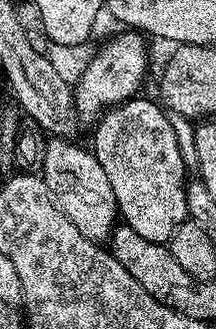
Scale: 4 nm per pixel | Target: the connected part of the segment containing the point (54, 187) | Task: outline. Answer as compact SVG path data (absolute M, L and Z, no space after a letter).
M48 138L41 174L55 204L65 213L65 217L77 225L86 239L103 241L117 226L113 185L109 185L109 177L105 177L105 169L101 169L101 161L97 161L94 150L87 148L86 151L77 143L70 139Z

